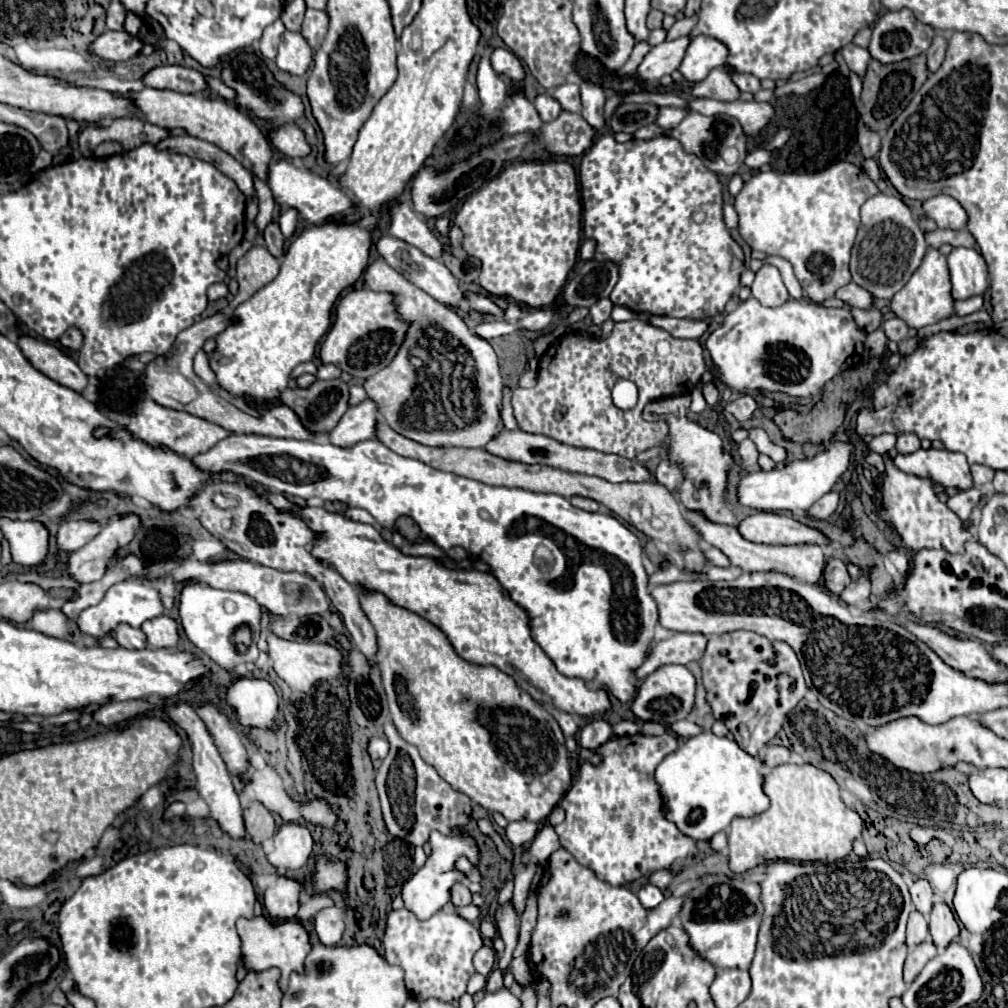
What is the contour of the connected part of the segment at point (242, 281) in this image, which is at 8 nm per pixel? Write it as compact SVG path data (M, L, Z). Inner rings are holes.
M264 246L250 248L236 264L236 278L238 278L240 290L234 296L232 306L242 304L256 290L260 290L268 282L272 282L276 278L278 270L280 270L280 262Z

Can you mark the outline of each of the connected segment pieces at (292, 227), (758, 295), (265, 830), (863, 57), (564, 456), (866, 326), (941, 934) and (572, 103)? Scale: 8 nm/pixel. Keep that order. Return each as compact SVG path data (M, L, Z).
M284 208L284 212L278 218L278 226L280 226L280 232L282 232L284 240L290 240L294 236L300 220L302 220L302 216L296 208Z
M764 264L756 272L756 280L752 284L752 296L764 306L780 306L788 300L788 290L780 278L780 272L774 266Z
M248 802L246 804L244 822L246 822L248 836L254 842L264 842L264 840L272 838L276 832L276 824L274 824L272 814L260 802Z
M848 44L842 48L842 56L844 56L844 62L848 64L848 68L858 74L860 78L864 78L864 70L868 68L868 62L872 60L872 56L868 54L866 48L860 48L856 44Z
M502 428L500 434L496 434L496 438L492 438L492 442L488 442L488 446L484 446L484 450L494 456L500 456L504 460L522 462L522 464L544 464L544 466L552 466L558 470L566 470L566 472L580 472L580 474L598 476L598 478L610 480L610 482L646 482L646 480L652 482L652 472L634 460L614 456L614 454L602 454L602 452L594 452L594 450L572 448L572 446L560 444L552 438L528 434L522 430Z
M850 308L850 314L852 314L852 318L856 318L856 324L864 332L872 332L874 330L874 324L880 324L882 322L882 316L880 316L878 310L856 310L856 308Z
M934 900L932 912L930 912L930 934L934 938L936 948L946 948L954 936L958 936L958 922L952 914L952 910L942 902Z
M562 84L552 92L552 96L560 102L562 110L580 112L580 88L576 84Z

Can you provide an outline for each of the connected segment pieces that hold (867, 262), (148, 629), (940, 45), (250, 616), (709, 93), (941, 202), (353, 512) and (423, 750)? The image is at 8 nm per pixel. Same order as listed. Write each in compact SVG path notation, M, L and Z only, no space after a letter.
M876 194L868 198L860 208L860 228L852 246L850 274L852 282L868 290L874 298L890 300L918 270L928 252L924 232L918 222L912 218L910 208L902 198L892 194Z
M158 616L142 624L142 632L148 638L148 644L154 648L176 648L178 630L176 622L170 616Z
M936 36L932 40L932 46L926 50L926 64L928 64L928 72L936 72L944 60L944 54L946 54L946 38L944 36Z
M186 584L180 594L180 620L182 620L182 626L184 626L190 642L198 650L202 650L214 664L218 664L220 668L224 668L228 672L232 672L248 662L254 662L258 658L256 642L260 638L260 604L254 598L250 598L248 594L216 590L206 584Z
M714 68L706 80L690 86L690 92L696 98L716 98L720 102L732 102L740 96L740 90L732 82L730 72L726 68Z
M936 196L932 200L926 200L924 212L936 220L938 228L962 230L966 228L966 222L968 222L966 210L950 196Z
M348 508L348 510L344 510L344 516L356 520L356 522L362 522L362 524L372 524L374 528L382 528L382 526L380 526L366 510L362 510L362 508Z
M360 590L358 598L366 618L376 630L376 660L382 670L390 716L398 734L408 744L414 744L420 756L432 764L454 790L480 804L484 810L500 812L508 822L544 820L572 782L568 752L558 722L496 666L478 666L462 660L444 632L422 616L392 604L380 592Z

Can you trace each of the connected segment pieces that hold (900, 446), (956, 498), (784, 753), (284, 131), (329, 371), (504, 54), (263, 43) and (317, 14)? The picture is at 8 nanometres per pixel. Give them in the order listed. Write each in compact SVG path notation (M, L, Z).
M900 434L898 442L896 442L896 452L900 454L910 454L920 450L920 440L916 434Z
M970 488L970 490L966 490L966 492L958 492L958 494L954 494L952 498L948 498L946 506L948 506L962 522L966 522L968 516L970 516L970 512L972 512L972 508L978 504L980 496L982 496L982 492L980 492L978 488Z
M768 746L768 754L764 760L766 760L768 768L786 764L790 760L790 750L786 746Z
M292 122L276 128L270 140L280 152L284 152L290 158L306 158L310 154L310 144L306 142L304 132Z
M322 364L318 368L316 376L317 378L323 380L335 379L341 376L341 370L337 366L334 366L333 364Z
M494 48L492 56L490 56L490 62L492 62L492 68L498 74L504 74L504 76L508 76L514 82L522 82L524 68L522 68L520 60L510 50L506 50L506 48Z
M276 20L274 24L270 24L270 26L264 30L264 34L262 34L262 38L260 38L260 50L262 50L264 58L268 58L268 60L274 60L274 58L276 58L276 48L278 48L278 44L280 44L280 38L282 38L282 32L284 32L284 30L286 30L286 28L284 28L282 20Z
M312 10L306 14L302 24L302 36L308 40L308 44L316 50L320 42L324 40L324 34L328 32L328 14L326 10Z

